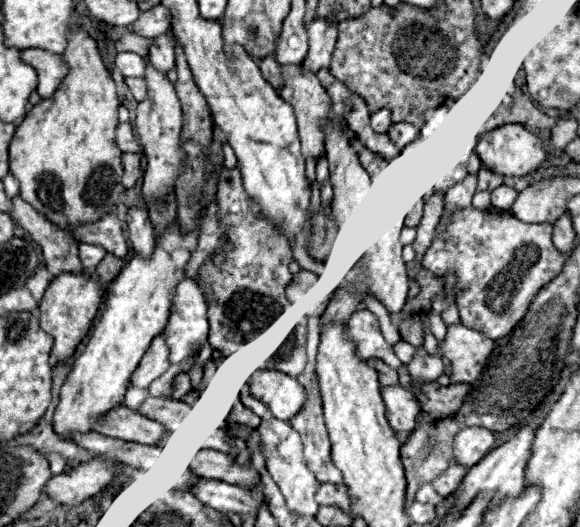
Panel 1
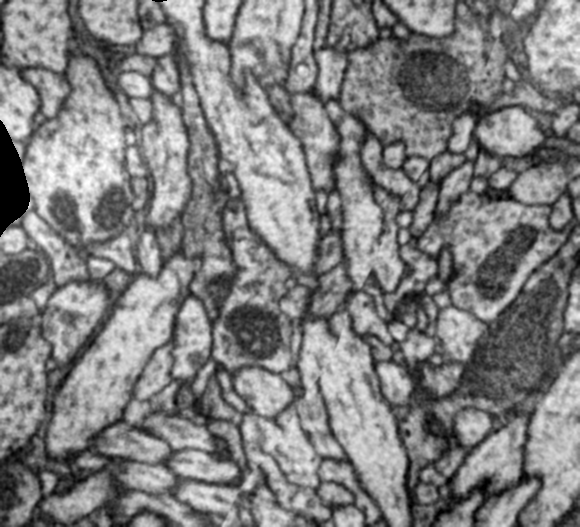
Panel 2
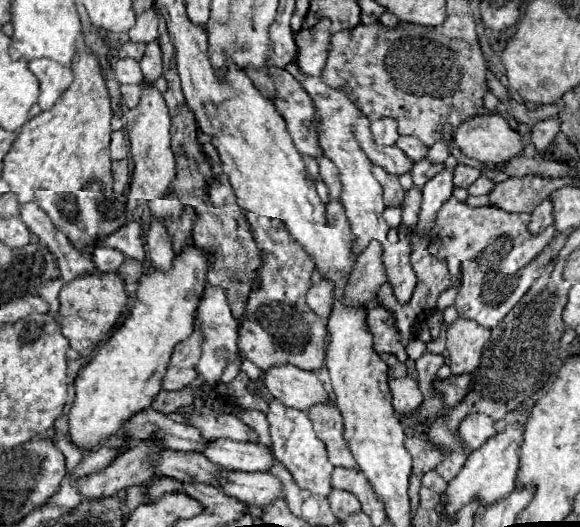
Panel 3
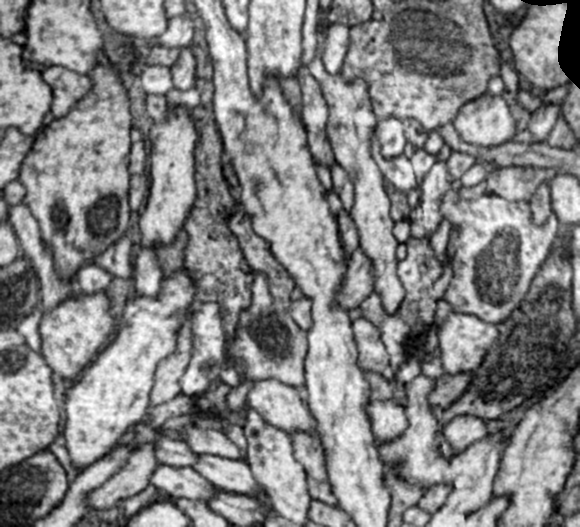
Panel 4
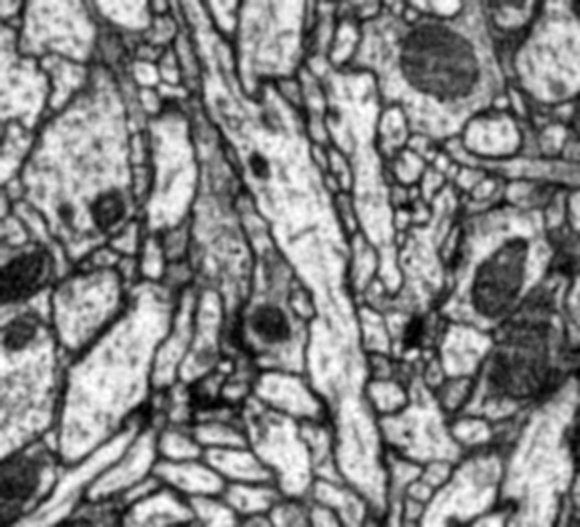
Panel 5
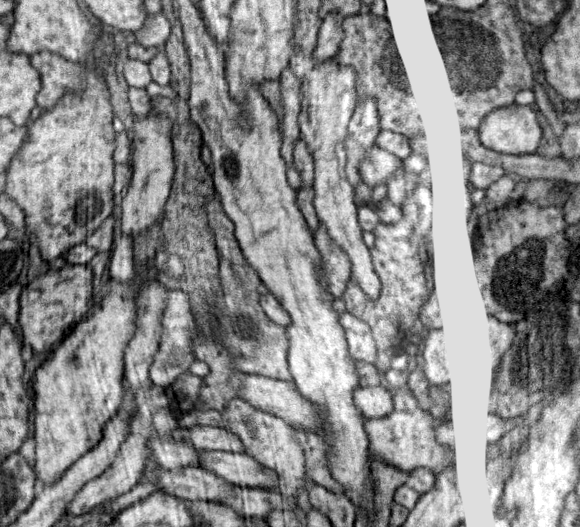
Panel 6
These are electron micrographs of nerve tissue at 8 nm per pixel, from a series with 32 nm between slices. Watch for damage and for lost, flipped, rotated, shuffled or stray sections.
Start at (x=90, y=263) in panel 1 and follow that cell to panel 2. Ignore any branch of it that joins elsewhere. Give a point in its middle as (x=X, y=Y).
(x=98, y=268)

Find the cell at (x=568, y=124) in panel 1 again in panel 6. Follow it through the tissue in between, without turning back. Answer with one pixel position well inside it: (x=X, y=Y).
(x=573, y=141)

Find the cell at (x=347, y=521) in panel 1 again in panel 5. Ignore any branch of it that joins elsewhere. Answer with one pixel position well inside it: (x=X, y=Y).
(x=324, y=522)

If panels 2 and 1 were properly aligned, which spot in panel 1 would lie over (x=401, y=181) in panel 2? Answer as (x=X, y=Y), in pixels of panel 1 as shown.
(x=386, y=144)

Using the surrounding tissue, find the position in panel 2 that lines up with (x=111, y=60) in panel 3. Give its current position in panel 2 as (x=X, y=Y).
(x=116, y=72)

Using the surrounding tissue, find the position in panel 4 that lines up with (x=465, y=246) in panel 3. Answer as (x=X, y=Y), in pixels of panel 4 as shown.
(x=471, y=239)

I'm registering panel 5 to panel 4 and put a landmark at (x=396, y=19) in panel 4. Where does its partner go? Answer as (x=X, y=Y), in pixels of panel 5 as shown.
(x=410, y=38)

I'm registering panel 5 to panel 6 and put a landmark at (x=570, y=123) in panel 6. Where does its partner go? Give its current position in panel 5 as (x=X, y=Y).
(x=547, y=126)

